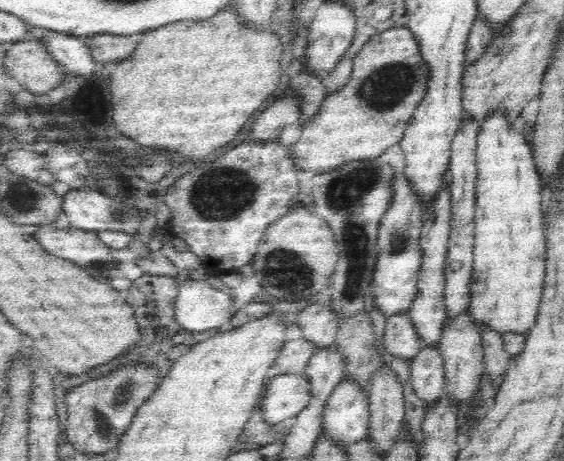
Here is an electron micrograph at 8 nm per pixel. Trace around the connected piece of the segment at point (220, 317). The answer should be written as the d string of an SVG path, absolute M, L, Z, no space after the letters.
M185 280L175 299L175 320L193 333L211 332L231 321L235 315L233 296L213 288L207 280Z

